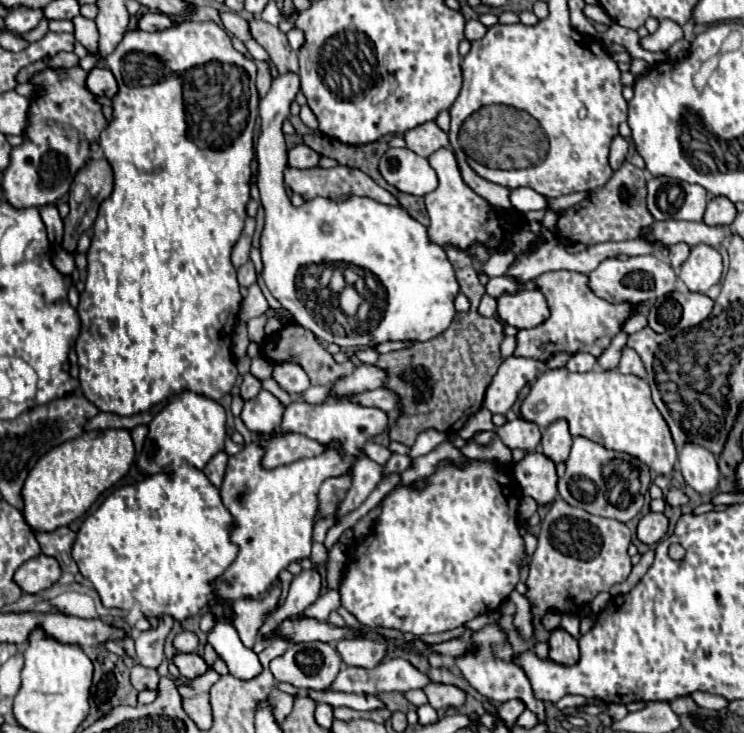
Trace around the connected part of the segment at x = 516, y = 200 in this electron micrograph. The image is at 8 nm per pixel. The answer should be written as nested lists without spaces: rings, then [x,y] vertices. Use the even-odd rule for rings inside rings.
[[[520,188],[510,194],[510,202],[518,212],[530,212],[530,210],[548,210],[548,198],[542,194],[536,194],[536,190]]]

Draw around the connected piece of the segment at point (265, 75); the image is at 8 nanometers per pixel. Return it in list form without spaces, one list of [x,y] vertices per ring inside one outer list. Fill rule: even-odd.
[[[256,62],[258,66],[258,78],[256,78],[256,88],[258,88],[258,96],[264,98],[266,92],[270,90],[270,84],[272,84],[272,78],[270,78],[270,70],[268,70],[268,64],[266,62]]]

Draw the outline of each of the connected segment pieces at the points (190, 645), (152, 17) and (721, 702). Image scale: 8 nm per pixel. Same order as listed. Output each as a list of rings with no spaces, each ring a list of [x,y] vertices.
[[[180,632],[174,638],[174,648],[178,652],[194,652],[198,646],[198,636],[194,632]]]
[[[144,14],[138,20],[138,28],[140,30],[148,30],[148,32],[156,32],[156,30],[166,30],[176,26],[176,20],[172,20],[166,14]]]
[[[692,692],[690,694],[692,700],[702,706],[702,708],[710,708],[710,710],[722,710],[728,706],[728,700],[722,698],[722,696],[716,696],[716,694],[706,694],[706,692]]]

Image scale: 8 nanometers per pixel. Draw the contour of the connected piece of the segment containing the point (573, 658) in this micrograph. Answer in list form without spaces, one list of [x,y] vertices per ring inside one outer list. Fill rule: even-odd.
[[[556,628],[552,630],[548,640],[549,654],[548,657],[559,664],[571,666],[578,662],[578,640],[572,638],[566,630]]]

